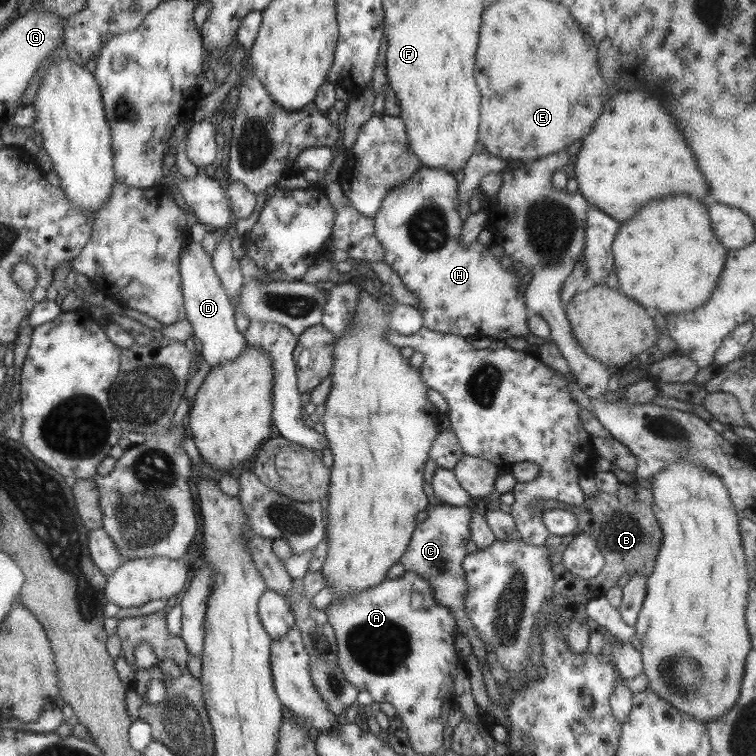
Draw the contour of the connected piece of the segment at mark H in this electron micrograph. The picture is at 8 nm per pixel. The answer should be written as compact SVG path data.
M419 167L406 181L392 186L383 196L381 206L372 216L374 235L384 250L383 262L387 264L401 282L419 299L418 308L422 316L422 326L440 334L453 334L463 338L489 337L504 341L510 338L525 337L527 328L526 306L521 292L517 291L517 273L499 267L488 251L488 247L476 243L462 246L460 228L463 220L457 214L457 175L439 168Z

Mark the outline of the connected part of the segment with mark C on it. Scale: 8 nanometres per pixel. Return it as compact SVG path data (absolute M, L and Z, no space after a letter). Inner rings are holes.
M445 504L427 505L426 509L428 510L427 518L414 528L411 540L407 544L403 555L399 557L398 562L403 565L405 571L415 573L423 578L423 581L427 582L434 592L435 603L443 606L451 613L457 630L467 637L469 645L471 645L471 651L478 660L478 667L483 676L485 672L482 669L481 661L486 656L485 645L476 635L471 621L464 612L463 604L467 584L465 584L461 563L463 563L463 558L467 555L465 544L470 539L469 517L472 511L465 505L451 506Z

